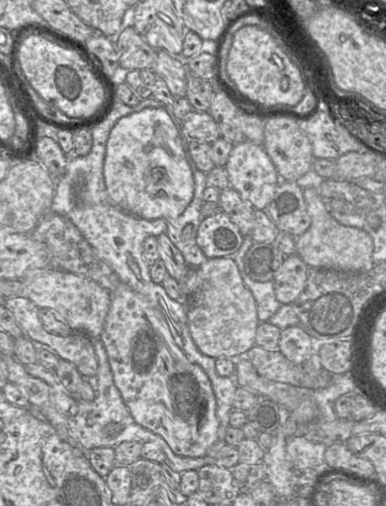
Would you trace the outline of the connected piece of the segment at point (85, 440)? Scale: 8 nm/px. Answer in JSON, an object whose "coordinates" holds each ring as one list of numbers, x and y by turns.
{"coordinates":[[99,337,92,339,92,344,98,360,98,369,93,377,85,377,95,391,95,397,91,401,73,399,69,395,72,393,67,392,53,370,48,370,39,363,25,365,31,376,43,380,48,385,48,404,45,412,54,428,64,439,69,438,72,443,87,452,99,447,115,447,122,442,160,439,161,436,135,422,115,386,107,353]]}

